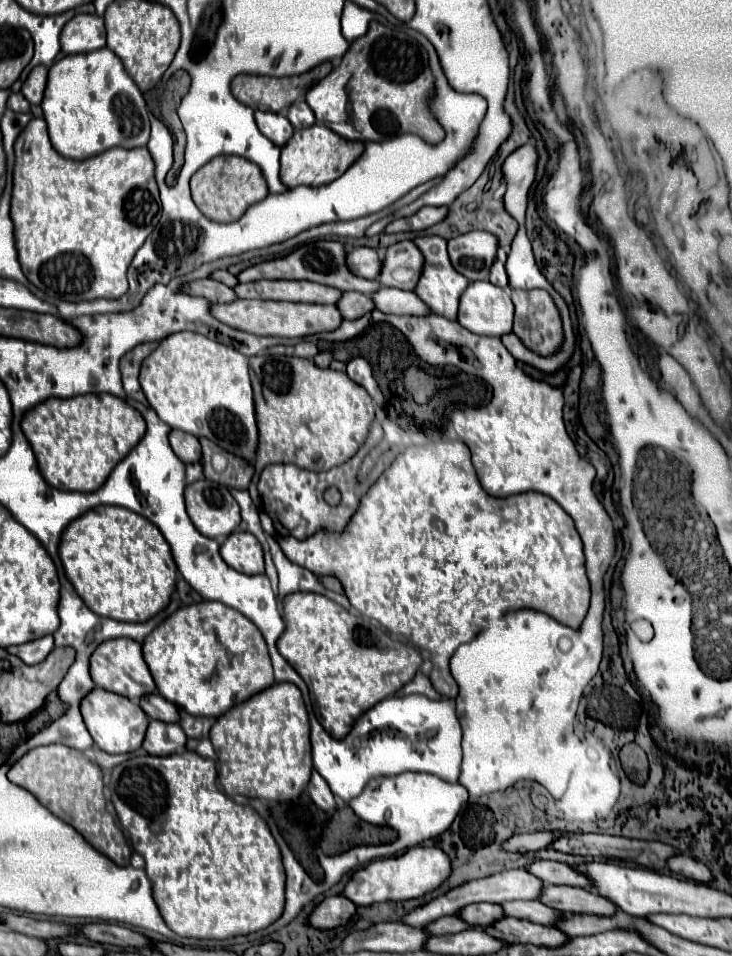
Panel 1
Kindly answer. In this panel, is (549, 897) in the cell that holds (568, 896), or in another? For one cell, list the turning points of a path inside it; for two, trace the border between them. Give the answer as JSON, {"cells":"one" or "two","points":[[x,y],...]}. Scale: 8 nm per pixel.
{"cells":"one","points":[[558,891]]}

